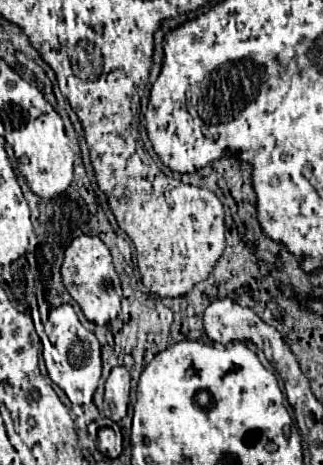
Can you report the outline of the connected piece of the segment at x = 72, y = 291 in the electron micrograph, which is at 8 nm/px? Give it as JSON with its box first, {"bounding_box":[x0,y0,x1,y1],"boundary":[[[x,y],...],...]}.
{"bounding_box":[61,235,123,325],"boundary":[[[95,235],[75,237],[71,241],[71,245],[65,249],[61,275],[63,275],[65,289],[79,303],[83,315],[89,321],[93,321],[97,325],[105,325],[117,317],[117,313],[121,309],[121,297],[123,297],[121,281],[119,281],[119,275],[113,267],[111,253],[99,237],[95,237]]]}

